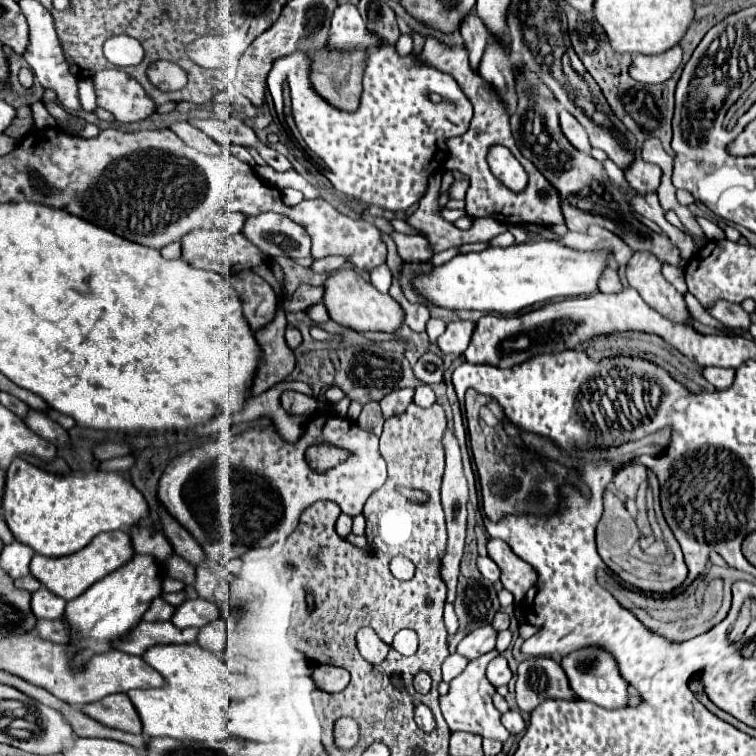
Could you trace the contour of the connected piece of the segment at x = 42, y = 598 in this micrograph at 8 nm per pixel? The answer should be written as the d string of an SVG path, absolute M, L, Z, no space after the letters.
M40 588L36 592L32 592L32 598L30 598L30 606L32 606L32 612L34 616L40 620L40 618L46 618L46 620L56 620L64 614L64 598L52 594L50 590L46 588Z

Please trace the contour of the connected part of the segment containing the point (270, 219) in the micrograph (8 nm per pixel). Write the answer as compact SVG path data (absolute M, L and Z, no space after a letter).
M264 212L260 216L248 216L244 236L270 256L288 256L288 258L310 256L308 232L300 224L292 222L288 216L282 214Z

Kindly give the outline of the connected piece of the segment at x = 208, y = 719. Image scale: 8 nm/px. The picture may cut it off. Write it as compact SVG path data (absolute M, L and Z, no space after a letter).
M160 644L148 648L142 660L148 662L166 680L162 688L126 692L140 714L144 736L148 738L170 736L176 740L230 738L226 730L226 712L224 712L228 698L220 688L222 676L224 672L228 672L228 668L216 654L200 648L198 644Z

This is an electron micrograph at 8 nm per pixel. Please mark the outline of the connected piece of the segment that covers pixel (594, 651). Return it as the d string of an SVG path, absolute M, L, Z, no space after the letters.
M596 646L580 648L576 652L570 652L568 656L562 656L560 666L564 668L564 672L568 676L568 684L570 684L572 692L576 694L576 698L594 702L602 708L624 708L626 706L628 684L622 680L620 672L618 672L618 664L610 652L596 648Z

